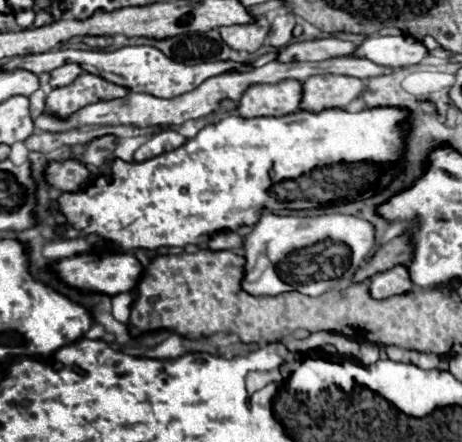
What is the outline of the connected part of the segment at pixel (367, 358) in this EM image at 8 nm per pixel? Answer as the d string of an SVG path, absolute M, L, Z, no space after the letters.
M363 343L359 349L357 359L361 363L375 363L379 359L379 347L375 343Z

